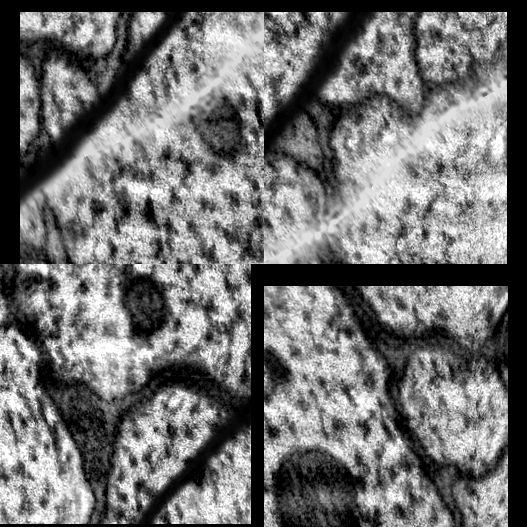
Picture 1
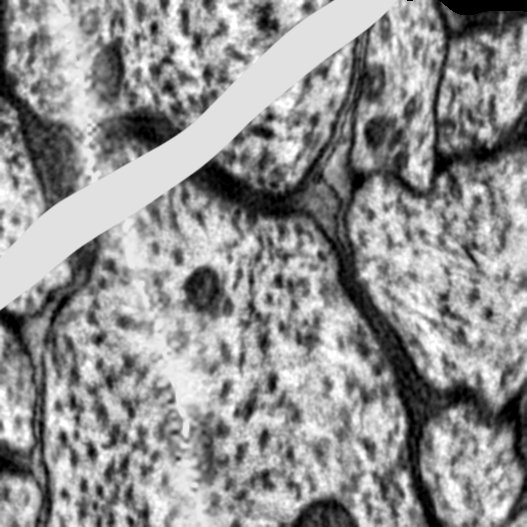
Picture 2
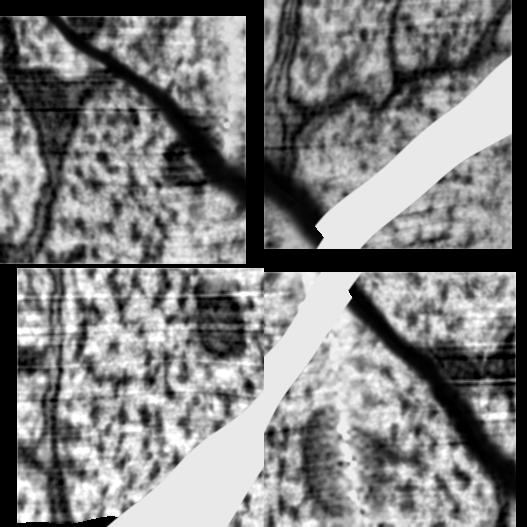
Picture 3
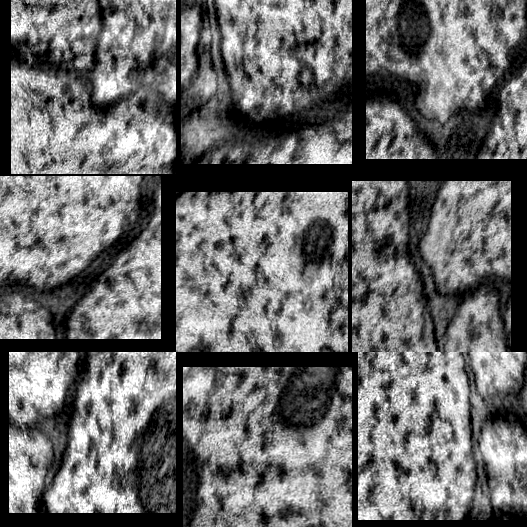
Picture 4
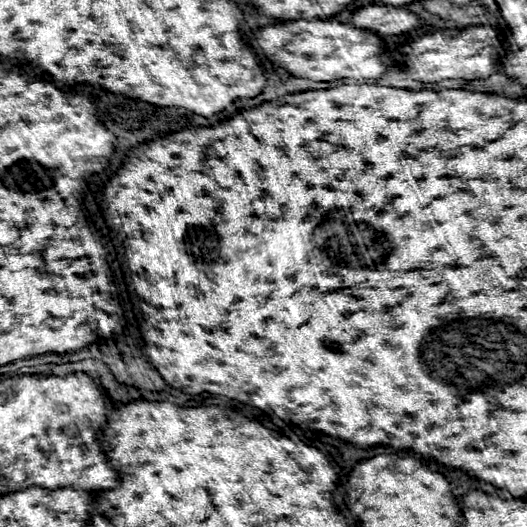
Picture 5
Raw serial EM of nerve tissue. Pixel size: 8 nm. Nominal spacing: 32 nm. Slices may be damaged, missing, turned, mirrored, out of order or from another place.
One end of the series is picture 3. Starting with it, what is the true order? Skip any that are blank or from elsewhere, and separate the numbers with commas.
3, 1, 5, 4, 2

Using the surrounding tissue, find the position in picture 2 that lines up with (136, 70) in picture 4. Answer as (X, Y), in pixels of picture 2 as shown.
(400, 154)

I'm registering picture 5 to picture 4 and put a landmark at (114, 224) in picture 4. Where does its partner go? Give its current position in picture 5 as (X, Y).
(241, 429)

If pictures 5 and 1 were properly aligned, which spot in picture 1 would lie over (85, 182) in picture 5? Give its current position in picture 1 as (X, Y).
(159, 363)

